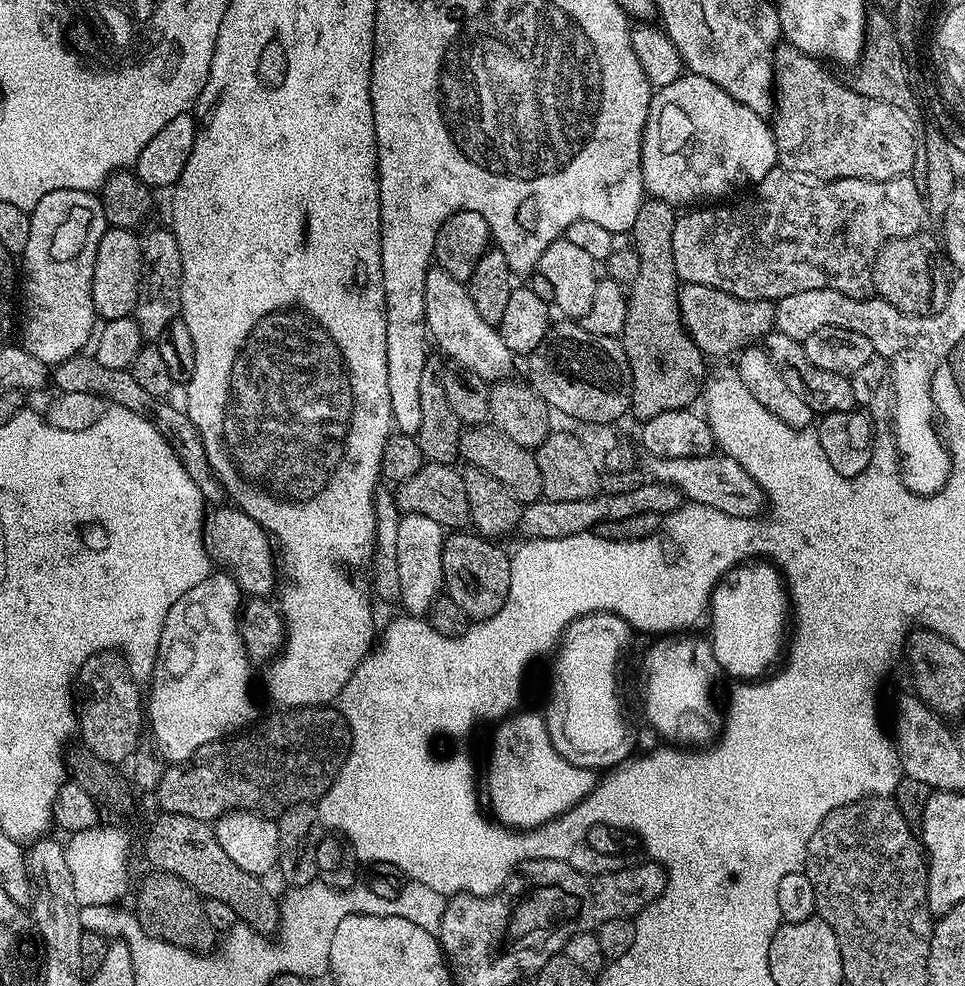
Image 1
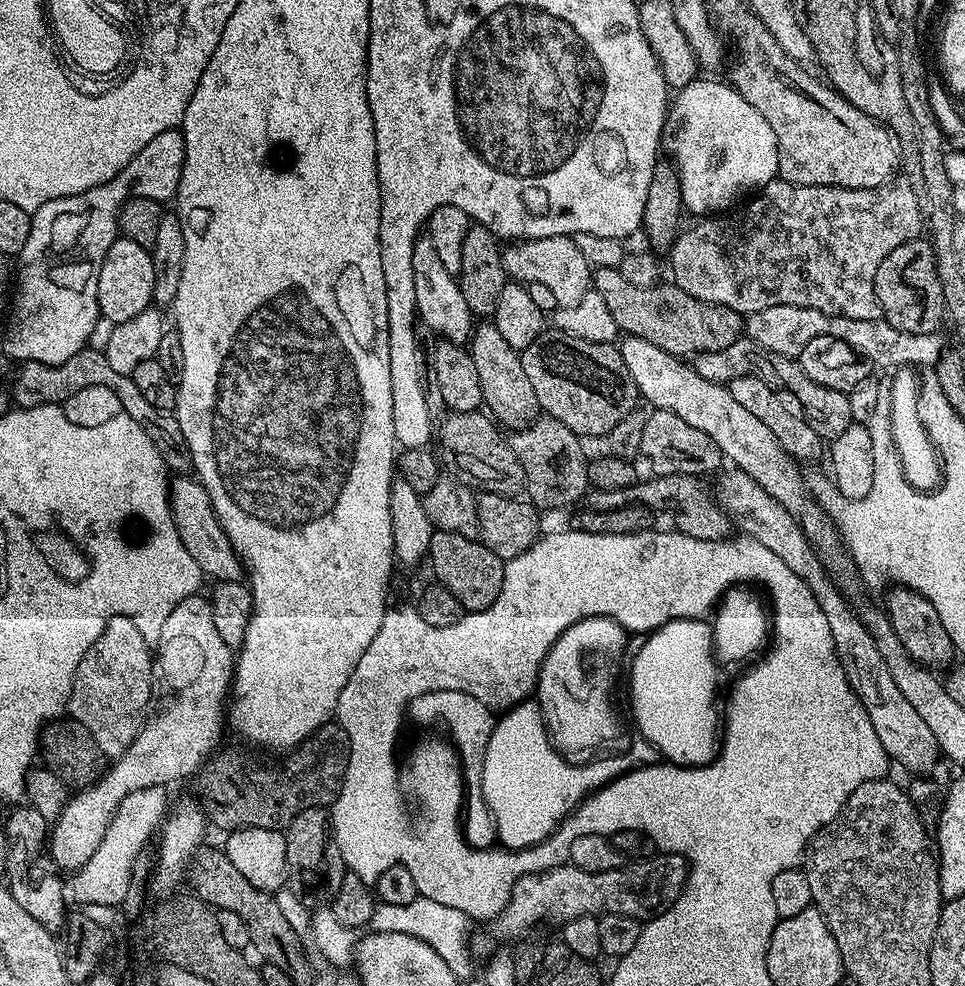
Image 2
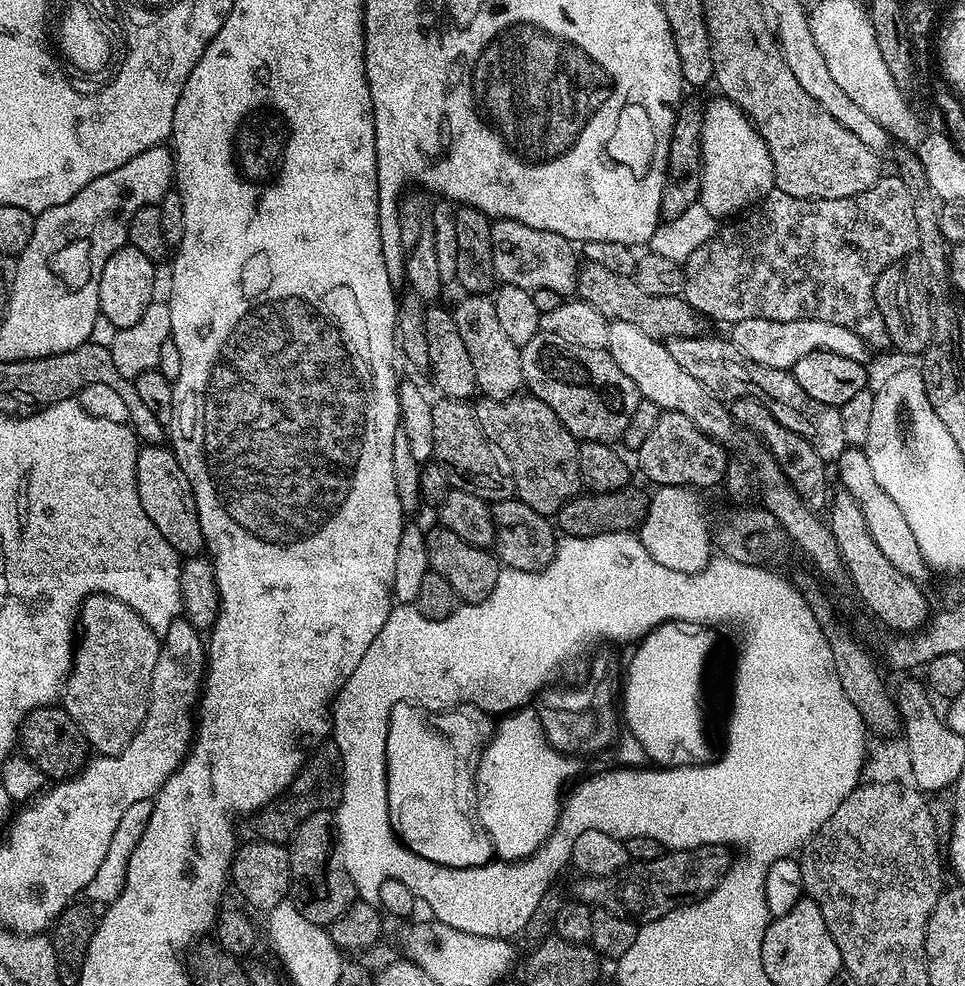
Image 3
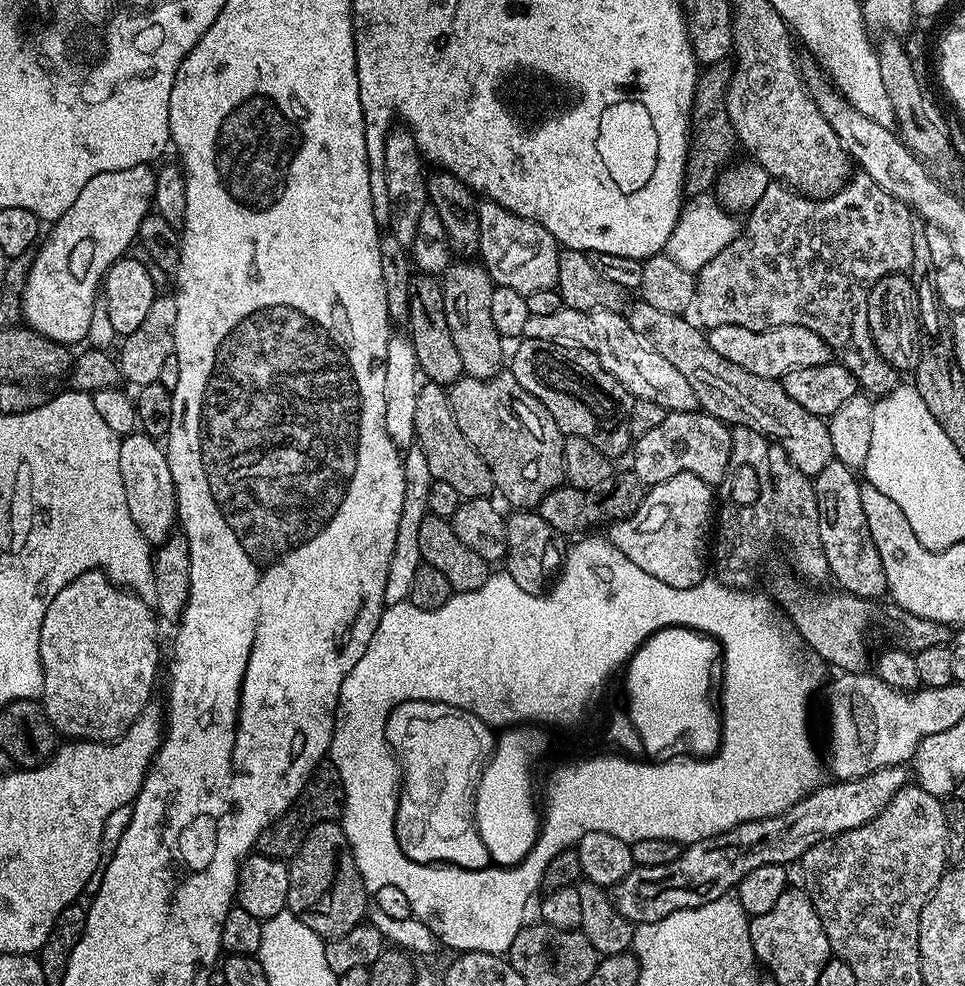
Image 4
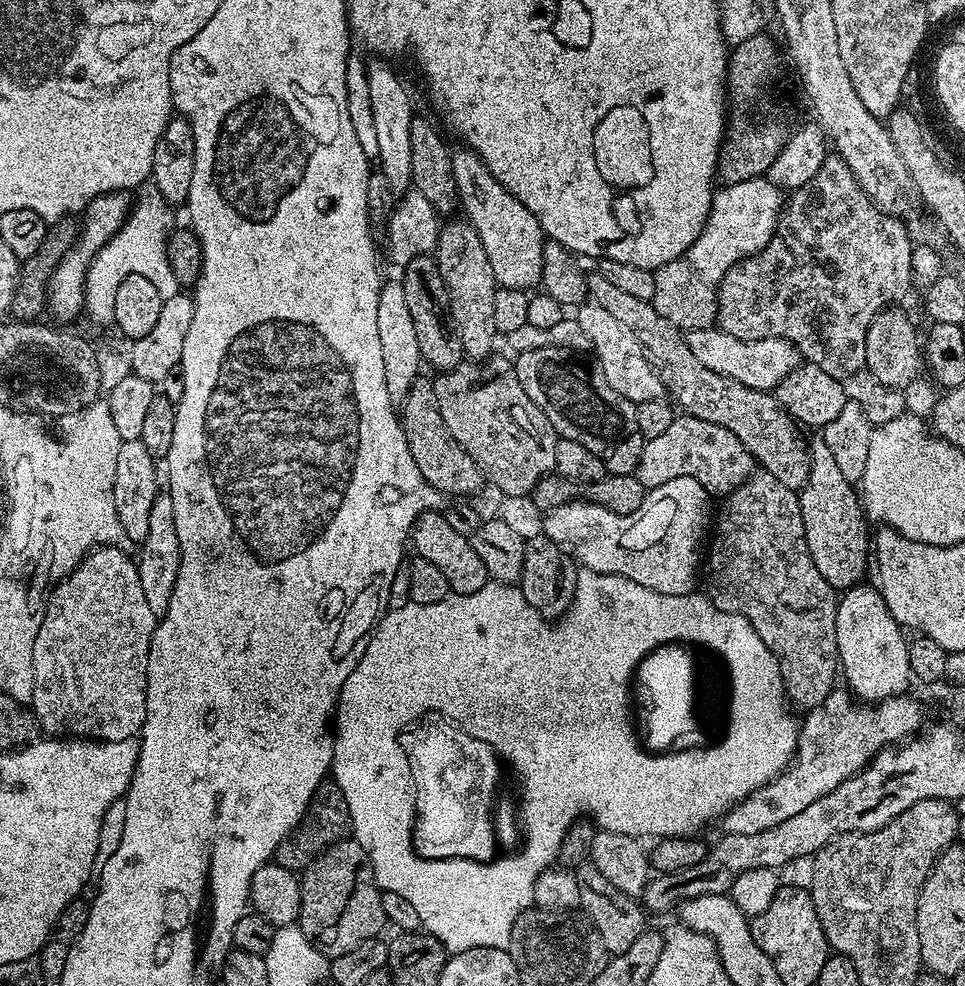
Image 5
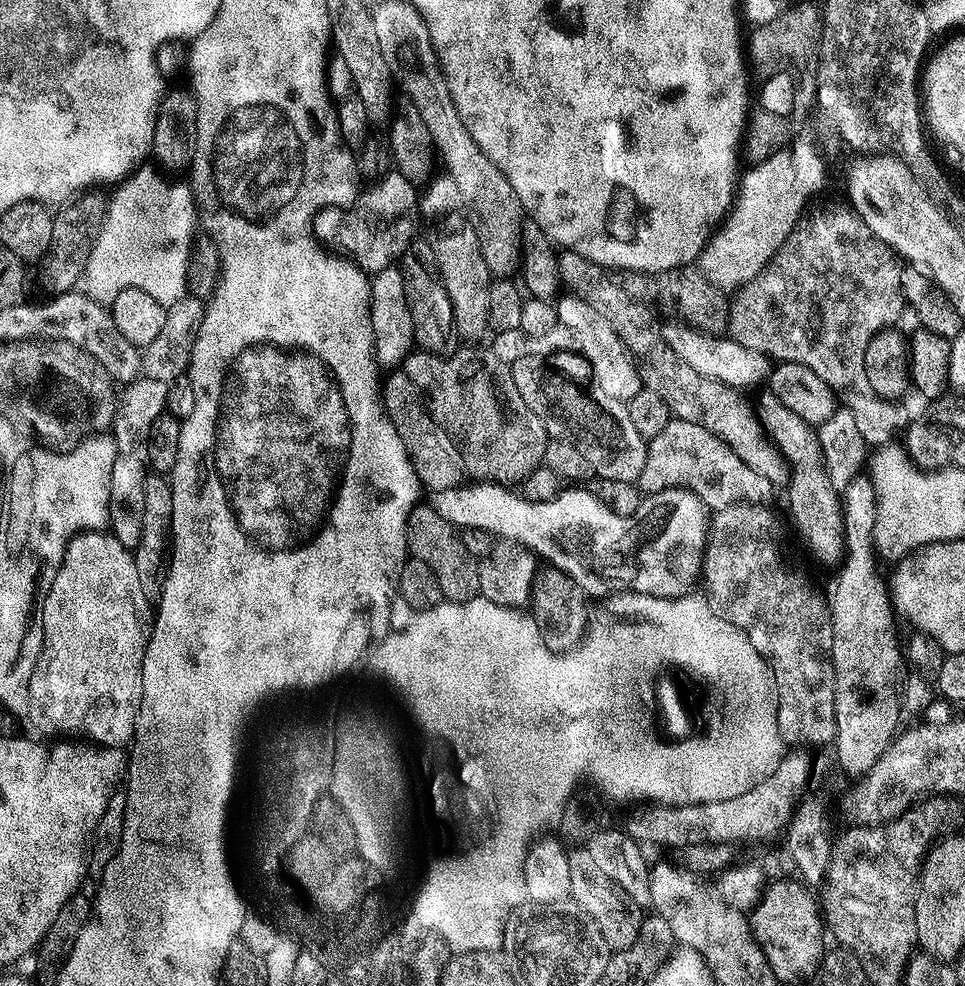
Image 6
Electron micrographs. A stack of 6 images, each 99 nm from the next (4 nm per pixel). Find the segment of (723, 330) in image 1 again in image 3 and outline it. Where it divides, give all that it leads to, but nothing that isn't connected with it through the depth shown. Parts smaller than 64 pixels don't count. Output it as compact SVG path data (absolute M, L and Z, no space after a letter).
M587 262L579 265L576 273L576 292L579 299L585 300L590 306L594 306L594 310L598 310L609 322L613 320L621 320L622 322L630 322L630 326L638 326L638 330L642 330L642 334L650 334L650 338L667 342L676 337L694 338L695 336L705 335L706 325L705 317L695 312L683 295L679 296L655 296L654 294L646 294L642 290L638 290L638 282L634 282L631 276L623 276L622 274L614 274L614 270L606 270L606 266L598 266Z

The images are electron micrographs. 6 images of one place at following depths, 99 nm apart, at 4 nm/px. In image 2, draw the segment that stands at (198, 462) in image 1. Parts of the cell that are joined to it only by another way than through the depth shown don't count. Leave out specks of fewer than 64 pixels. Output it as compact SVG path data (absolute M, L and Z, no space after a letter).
M87 347L74 354L74 358L66 358L66 362L61 364L43 364L26 360L19 368L20 373L17 374L12 388L10 387L11 399L19 407L33 408L39 404L63 405L64 400L70 398L70 394L78 394L78 390L86 390L86 386L106 386L109 390L114 390L114 394L118 394L118 402L122 402L124 407L123 415L134 418L134 422L138 422L146 430L148 437L160 449L160 456L165 465L176 474L192 472L192 455L190 450L184 447L182 430L175 415L146 402L146 398L142 398L142 390L134 386L131 376L123 376L118 374L118 370L113 370L110 362L106 362L103 352Z

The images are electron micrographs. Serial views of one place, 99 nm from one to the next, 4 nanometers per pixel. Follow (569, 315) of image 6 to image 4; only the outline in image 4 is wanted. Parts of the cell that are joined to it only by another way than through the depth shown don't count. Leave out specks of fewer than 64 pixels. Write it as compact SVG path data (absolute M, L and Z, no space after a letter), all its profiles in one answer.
M593 308L588 317L590 322L594 322L594 351L597 358L606 371L614 374L618 382L622 382L622 386L633 398L658 402L658 406L668 412L694 412L700 408L690 382L686 382L686 378L682 378L682 374L674 366L670 366L670 362L666 362L662 354L655 352L644 337L634 334L623 311Z

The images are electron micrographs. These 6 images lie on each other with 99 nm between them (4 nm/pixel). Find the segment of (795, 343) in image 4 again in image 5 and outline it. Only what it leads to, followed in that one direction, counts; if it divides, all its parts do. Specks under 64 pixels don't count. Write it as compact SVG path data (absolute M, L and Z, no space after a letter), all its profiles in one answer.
M719 326L710 328L693 328L686 336L690 350L702 366L714 370L714 374L722 374L731 380L742 382L742 386L750 386L759 392L772 392L801 363L802 356L796 345L782 338L766 338L765 340L743 340L734 338L734 334L726 334Z

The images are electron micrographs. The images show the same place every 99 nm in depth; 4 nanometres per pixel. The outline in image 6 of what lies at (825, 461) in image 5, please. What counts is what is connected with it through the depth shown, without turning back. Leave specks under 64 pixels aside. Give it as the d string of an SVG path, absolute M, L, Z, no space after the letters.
M771 394L765 396L764 408L768 413L763 413L762 423L792 467L790 483L786 488L792 516L796 519L797 526L804 531L804 540L808 543L809 550L822 563L839 565L846 556L845 505L841 493L828 474L819 435L814 431L813 425L804 424L798 414L786 410L779 398Z

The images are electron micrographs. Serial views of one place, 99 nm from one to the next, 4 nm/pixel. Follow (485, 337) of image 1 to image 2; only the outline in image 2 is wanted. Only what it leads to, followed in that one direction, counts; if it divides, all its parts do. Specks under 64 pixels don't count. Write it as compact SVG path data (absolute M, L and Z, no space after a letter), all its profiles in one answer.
M426 236L417 237L412 257L414 265L414 298L419 319L432 332L437 332L440 340L467 345L474 327L474 317L462 298L459 279L439 260L438 250Z

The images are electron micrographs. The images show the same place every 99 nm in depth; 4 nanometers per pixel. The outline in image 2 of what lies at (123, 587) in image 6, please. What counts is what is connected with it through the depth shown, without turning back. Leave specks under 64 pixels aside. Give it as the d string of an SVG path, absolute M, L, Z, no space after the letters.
M115 616L108 620L104 633L86 650L82 662L78 662L78 670L74 674L74 682L70 690L70 698L66 709L73 720L82 722L86 730L90 730L98 750L109 758L118 758L138 738L144 720L148 717L148 705L152 703L152 662L153 649L142 638L142 633L134 622L125 616Z

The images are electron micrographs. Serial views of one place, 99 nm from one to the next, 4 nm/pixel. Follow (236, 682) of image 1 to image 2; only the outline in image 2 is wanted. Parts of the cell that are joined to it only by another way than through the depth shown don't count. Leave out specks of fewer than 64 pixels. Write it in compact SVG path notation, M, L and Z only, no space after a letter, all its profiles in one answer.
M200 594L188 596L178 602L178 606L174 606L174 610L170 610L170 615L166 617L162 634L154 646L152 703L148 705L148 717L144 720L138 738L134 738L132 745L109 767L101 780L75 793L62 814L51 825L46 852L52 857L57 869L72 874L77 868L83 868L102 842L102 834L106 834L126 794L134 794L134 790L147 787L172 786L175 780L195 777L205 761L213 755L220 735L226 732L226 705L232 686L234 650L229 644L222 642L222 634L218 634L218 629L214 626L211 603L202 597Z

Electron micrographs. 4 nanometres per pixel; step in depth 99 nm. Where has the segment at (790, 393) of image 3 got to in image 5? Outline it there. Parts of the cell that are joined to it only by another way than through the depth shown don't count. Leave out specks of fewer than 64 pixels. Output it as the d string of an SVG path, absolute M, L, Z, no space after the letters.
M599 274L589 275L586 280L586 292L594 303L610 310L610 315L613 318L618 318L618 322L622 322L622 326L626 326L626 330L630 330L630 334L634 334L636 343L643 348L648 361L655 368L661 380L664 381L665 389L676 395L677 401L675 400L675 403L677 405L680 403L684 407L681 409L687 415L697 416L706 422L726 426L726 430L733 432L746 446L746 450L752 456L753 461L763 471L768 472L787 488L799 490L804 487L812 469L809 445L806 440L804 444L803 438L800 437L801 429L796 421L788 415L788 411L776 401L772 392L759 392L756 388L742 386L742 382L731 380L722 374L714 374L714 370L708 370L706 366L702 366L702 362L698 362L698 358L694 358L681 329L673 328L671 324L668 324L666 318L662 318L662 314L658 314L658 310L651 302L642 298L634 298L631 294L625 294L620 287L614 286L611 282L606 282L604 276Z

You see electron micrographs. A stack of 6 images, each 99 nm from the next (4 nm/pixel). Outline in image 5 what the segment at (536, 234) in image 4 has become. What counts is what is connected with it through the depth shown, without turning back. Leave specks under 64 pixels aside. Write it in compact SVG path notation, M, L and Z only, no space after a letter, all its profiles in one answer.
M471 150L453 151L454 178L459 192L459 207L467 219L478 230L478 238L482 238L482 246L486 246L486 258L490 258L490 266L494 270L494 278L501 288L522 288L532 290L544 279L544 246L546 237L540 229L538 218L518 202L490 174L488 167L479 156Z

